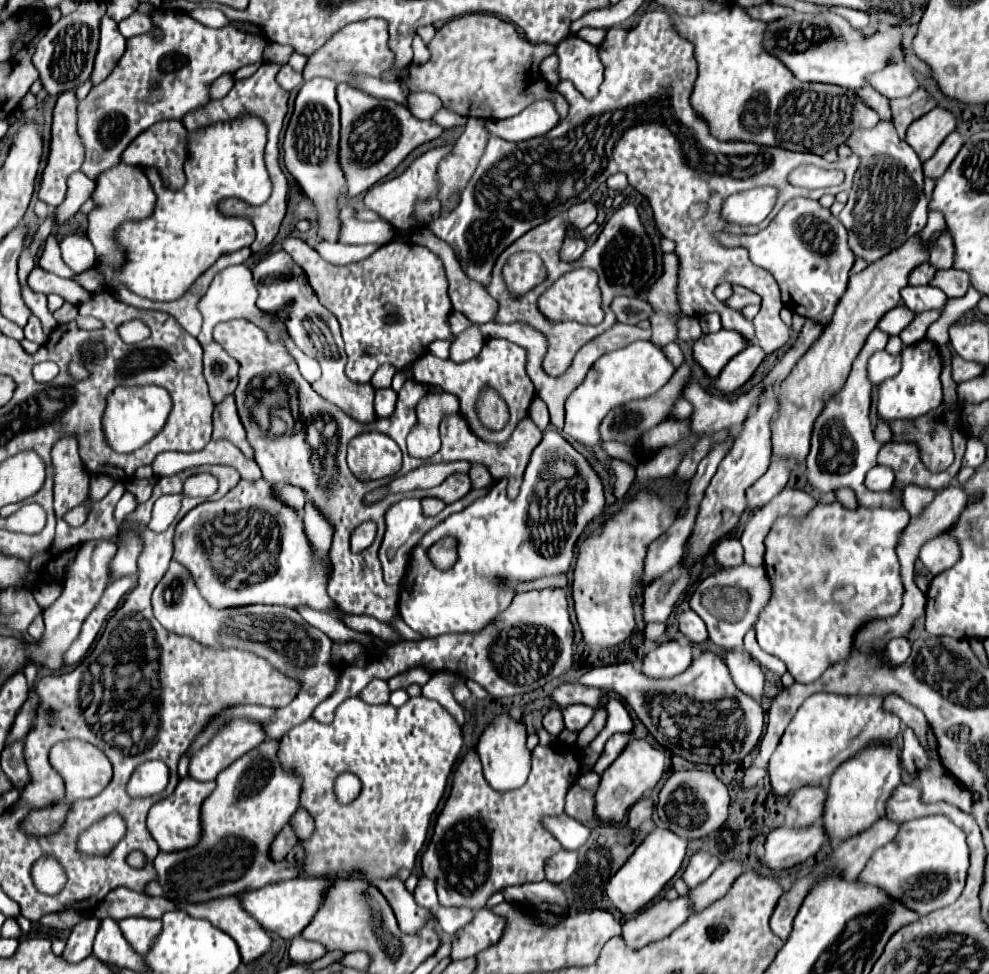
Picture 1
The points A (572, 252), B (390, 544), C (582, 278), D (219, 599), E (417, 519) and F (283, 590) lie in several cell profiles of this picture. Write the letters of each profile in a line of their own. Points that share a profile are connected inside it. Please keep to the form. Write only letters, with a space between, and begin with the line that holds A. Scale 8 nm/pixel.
A
B E
C
D F

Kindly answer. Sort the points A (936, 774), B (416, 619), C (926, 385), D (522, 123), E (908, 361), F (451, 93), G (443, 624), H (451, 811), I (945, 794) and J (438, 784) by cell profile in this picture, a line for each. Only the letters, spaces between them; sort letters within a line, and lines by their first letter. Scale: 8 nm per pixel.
A I
B G
C E
D
F
H
J

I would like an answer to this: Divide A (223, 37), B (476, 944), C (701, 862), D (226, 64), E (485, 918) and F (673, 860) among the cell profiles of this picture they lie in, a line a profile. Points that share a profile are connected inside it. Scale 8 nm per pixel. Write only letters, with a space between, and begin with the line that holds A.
A D
B E
C
F

